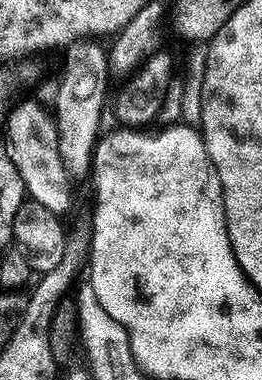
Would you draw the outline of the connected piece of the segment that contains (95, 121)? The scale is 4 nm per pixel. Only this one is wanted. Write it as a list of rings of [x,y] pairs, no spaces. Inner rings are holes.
[[[82,40],[68,47],[64,51],[65,71],[60,71],[59,74],[59,100],[55,105],[59,156],[73,180],[90,177],[93,169],[93,150],[103,130],[101,117],[104,116],[105,110],[107,114],[107,99],[110,97],[111,62],[107,57],[107,50],[105,54],[104,48],[93,42],[96,41]]]

